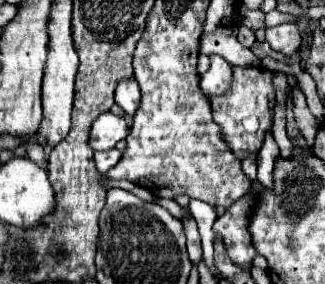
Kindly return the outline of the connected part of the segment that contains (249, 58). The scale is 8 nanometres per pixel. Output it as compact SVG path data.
M234 26L218 28L216 32L202 36L200 54L214 52L214 54L224 56L230 64L236 64L236 66L262 66L250 48L244 48L236 38L232 38L228 34L236 34L236 28Z

